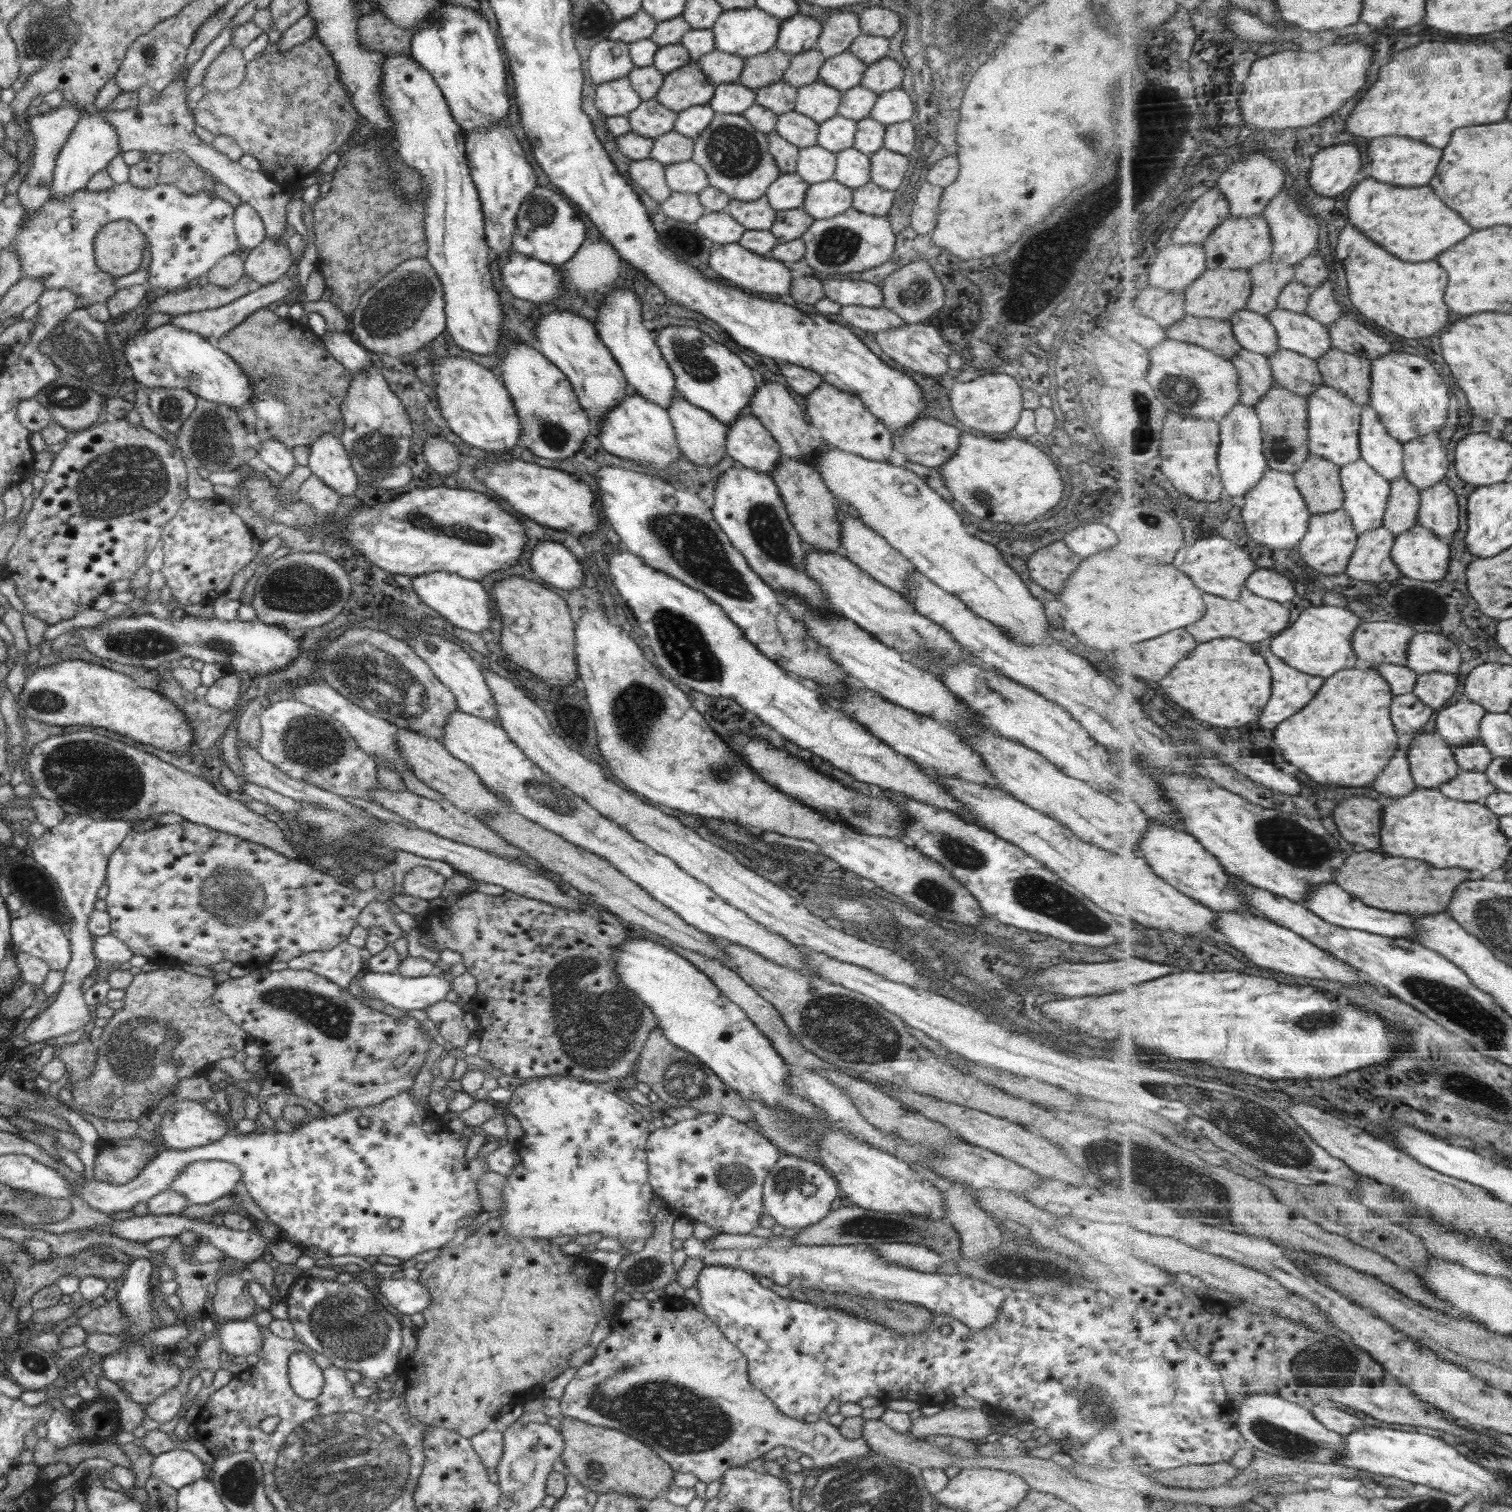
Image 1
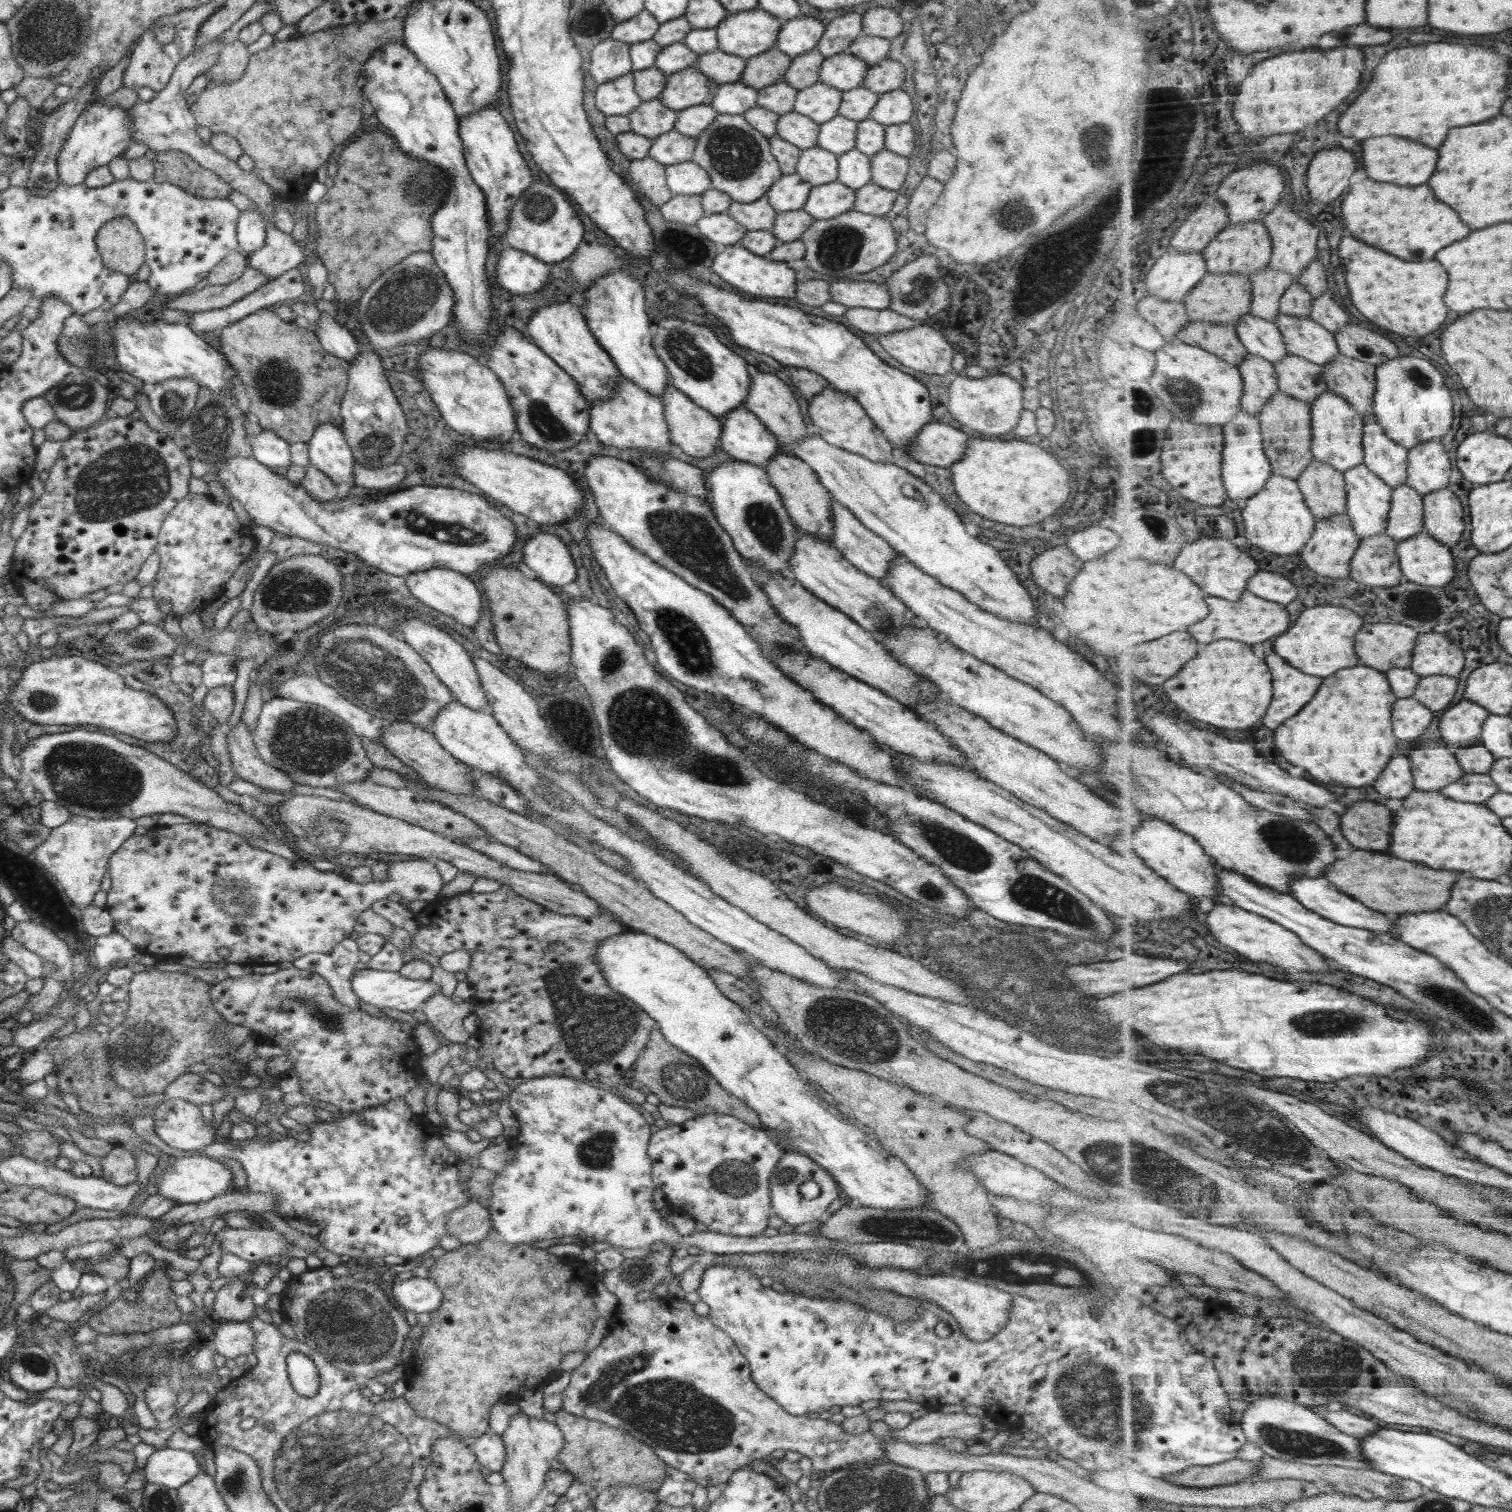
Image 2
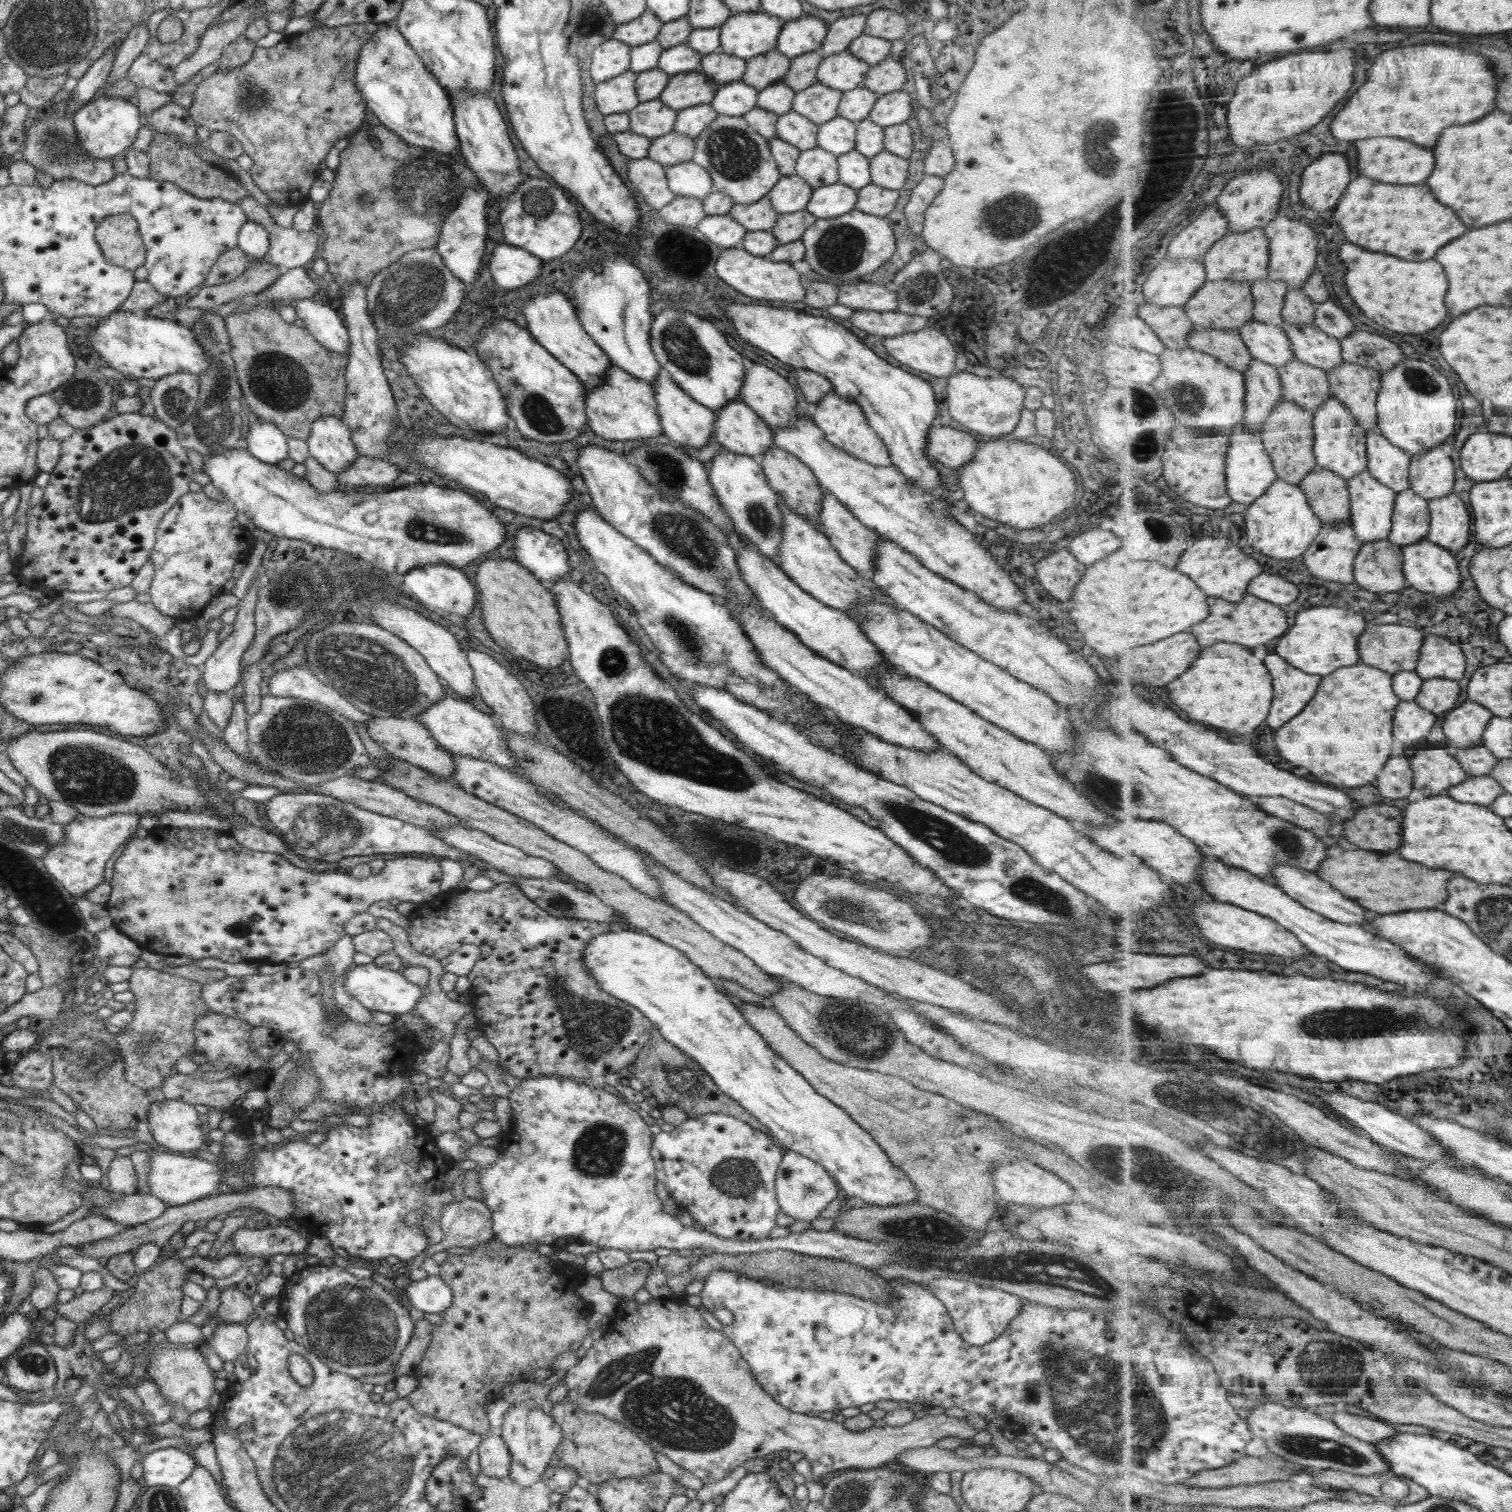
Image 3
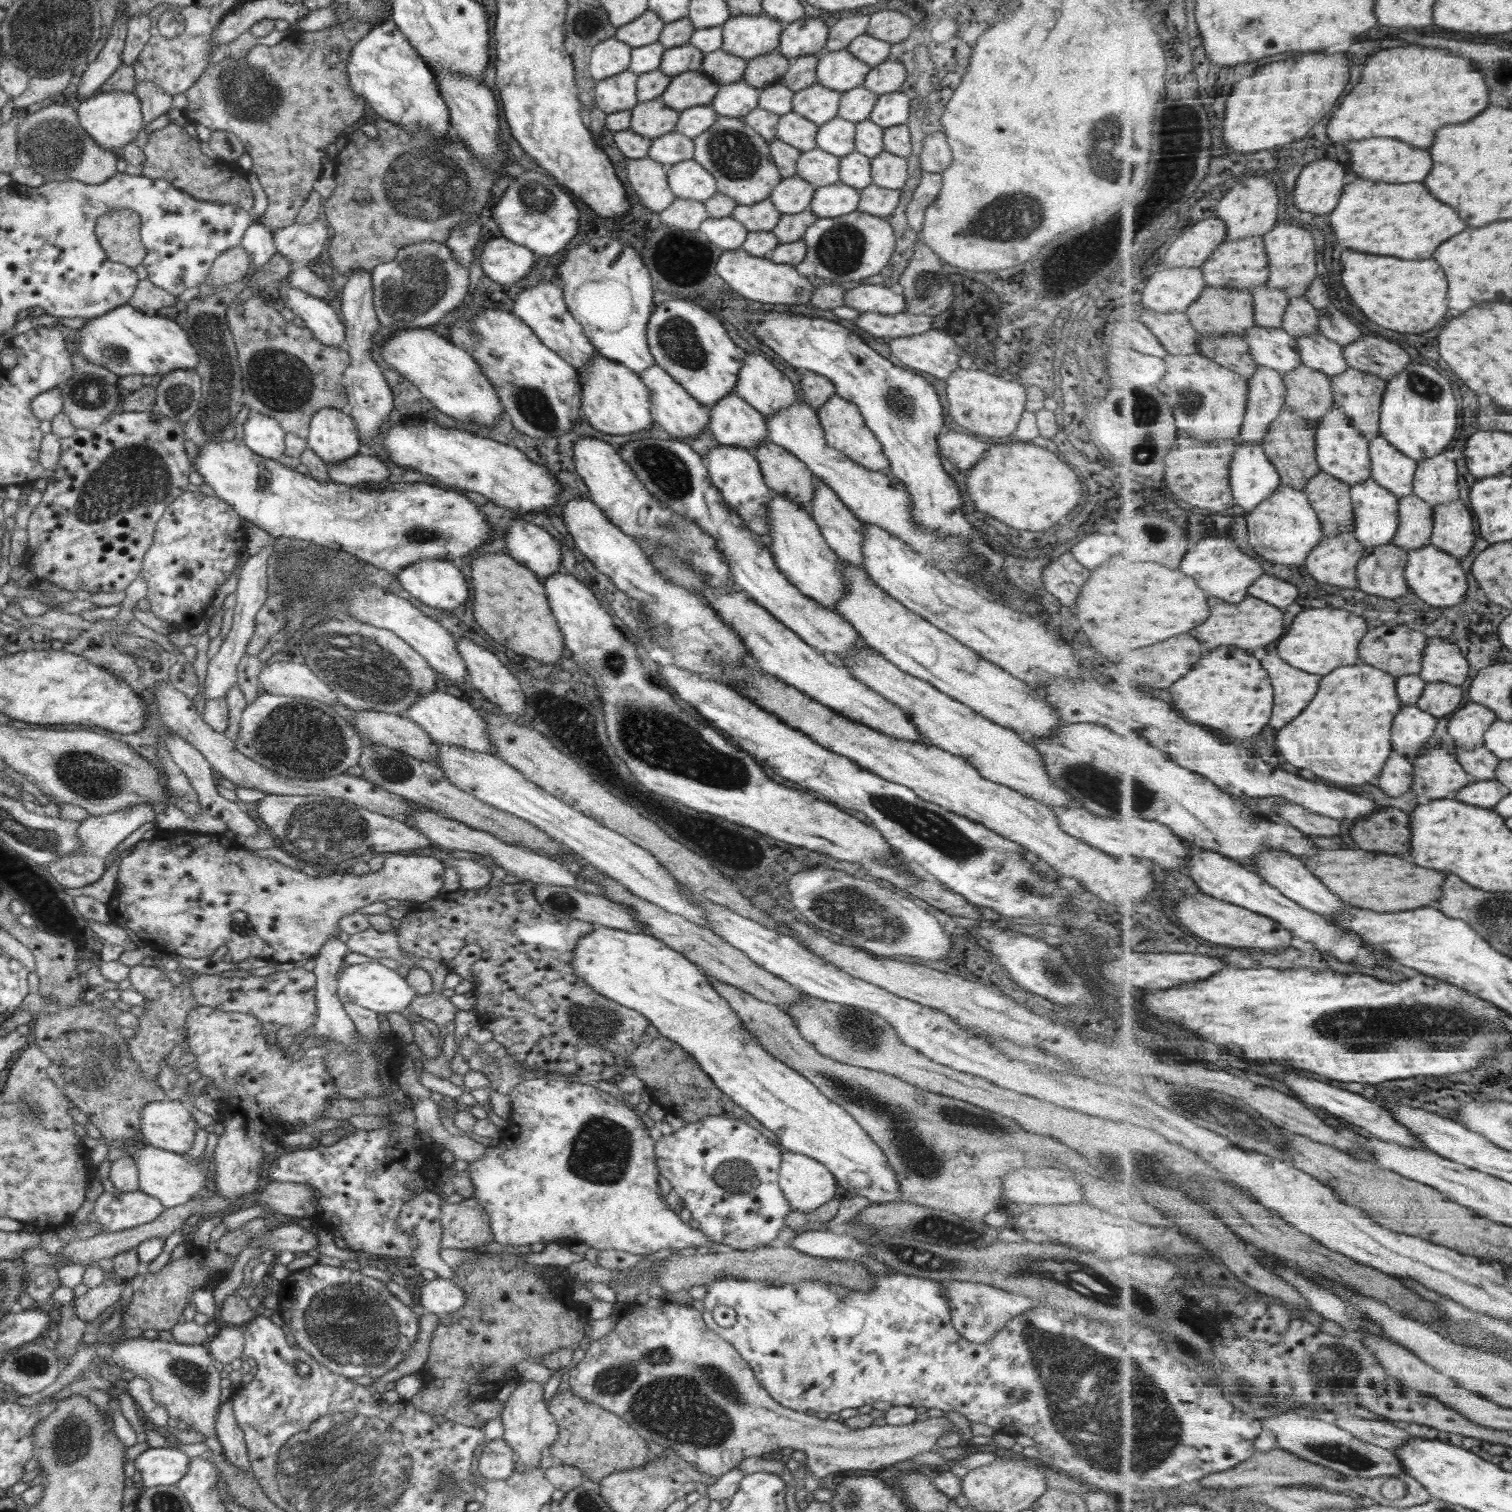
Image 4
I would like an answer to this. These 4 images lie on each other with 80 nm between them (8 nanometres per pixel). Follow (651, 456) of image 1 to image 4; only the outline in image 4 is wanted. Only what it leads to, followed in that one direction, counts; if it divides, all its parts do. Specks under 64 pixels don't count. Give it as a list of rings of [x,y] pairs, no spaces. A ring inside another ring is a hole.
[[[598,354],[585,368],[579,368],[578,374],[582,380],[581,414],[592,428],[604,434],[634,434],[653,427],[655,420],[649,411],[651,392],[629,368]]]

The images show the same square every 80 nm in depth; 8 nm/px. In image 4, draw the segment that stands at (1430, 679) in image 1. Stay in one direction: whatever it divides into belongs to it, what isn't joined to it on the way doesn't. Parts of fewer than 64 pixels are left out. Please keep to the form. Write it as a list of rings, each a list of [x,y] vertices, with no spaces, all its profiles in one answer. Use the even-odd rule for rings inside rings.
[[[1428,683],[1424,696],[1417,702],[1420,708],[1434,716],[1444,718],[1460,710],[1464,699],[1464,688],[1450,683]]]

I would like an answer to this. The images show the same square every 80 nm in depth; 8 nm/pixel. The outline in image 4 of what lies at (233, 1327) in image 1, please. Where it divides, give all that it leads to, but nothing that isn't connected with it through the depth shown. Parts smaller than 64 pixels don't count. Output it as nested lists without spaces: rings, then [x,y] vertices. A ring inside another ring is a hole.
[[[222,1326],[205,1345],[218,1362],[227,1366],[243,1353],[244,1343],[243,1332],[240,1329]]]

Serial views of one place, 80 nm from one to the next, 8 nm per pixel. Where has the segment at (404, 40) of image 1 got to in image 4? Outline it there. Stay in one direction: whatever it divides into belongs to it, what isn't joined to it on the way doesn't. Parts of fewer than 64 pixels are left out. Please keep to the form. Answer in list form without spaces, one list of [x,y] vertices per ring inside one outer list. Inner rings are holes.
[[[350,19],[324,30],[315,30],[312,32],[291,30],[276,46],[264,46],[258,43],[254,48],[251,48],[244,58],[228,56],[226,59],[206,68],[204,73],[184,94],[186,100],[188,100],[188,107],[184,110],[184,116],[190,124],[201,124],[210,129],[210,131],[225,131],[235,135],[240,140],[240,143],[244,145],[245,152],[253,158],[253,165],[250,172],[256,174],[266,196],[268,196],[268,208],[260,218],[260,222],[272,232],[274,229],[284,228],[294,223],[298,212],[305,205],[310,192],[313,190],[312,186],[314,186],[314,182],[322,177],[321,165],[326,160],[326,147],[335,143],[339,135],[346,128],[351,127],[354,123],[356,124],[357,121],[361,122],[362,116],[364,116],[365,101],[350,88],[348,74],[346,74],[346,63],[348,63],[348,57],[350,57],[350,53],[354,46],[356,46],[356,43],[360,42],[372,30],[372,27],[370,23],[360,22],[358,19]]]

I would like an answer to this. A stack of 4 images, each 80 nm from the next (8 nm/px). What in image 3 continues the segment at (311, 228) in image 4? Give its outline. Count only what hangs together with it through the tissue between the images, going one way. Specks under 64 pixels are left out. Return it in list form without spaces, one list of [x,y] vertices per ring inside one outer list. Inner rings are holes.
[[[251,195],[248,198],[240,200],[238,206],[242,208],[242,211],[246,213],[246,217],[251,221],[261,224],[269,234],[269,249],[265,254],[263,260],[253,260],[253,261],[263,261],[271,262],[272,264],[277,264],[284,268],[285,270],[289,268],[302,267],[306,262],[310,262],[316,254],[316,247],[318,246],[318,233],[314,231],[296,231],[296,229],[284,228],[274,222],[274,219],[270,217],[269,213],[254,200]]]

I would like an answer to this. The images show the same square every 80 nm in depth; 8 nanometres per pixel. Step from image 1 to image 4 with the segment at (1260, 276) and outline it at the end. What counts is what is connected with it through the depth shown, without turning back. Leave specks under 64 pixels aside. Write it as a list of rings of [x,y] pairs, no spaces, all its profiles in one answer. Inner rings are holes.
[[[1267,284],[1252,291],[1255,296],[1257,324],[1282,329],[1286,311],[1291,305],[1289,294],[1285,290],[1269,287]]]

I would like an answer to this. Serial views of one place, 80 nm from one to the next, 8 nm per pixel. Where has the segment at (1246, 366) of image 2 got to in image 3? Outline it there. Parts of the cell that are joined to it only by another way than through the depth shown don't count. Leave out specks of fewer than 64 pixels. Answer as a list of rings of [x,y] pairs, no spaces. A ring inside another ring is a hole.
[[[1254,359],[1245,372],[1247,378],[1247,418],[1249,429],[1261,435],[1264,423],[1284,399],[1283,378],[1280,369],[1273,364]]]

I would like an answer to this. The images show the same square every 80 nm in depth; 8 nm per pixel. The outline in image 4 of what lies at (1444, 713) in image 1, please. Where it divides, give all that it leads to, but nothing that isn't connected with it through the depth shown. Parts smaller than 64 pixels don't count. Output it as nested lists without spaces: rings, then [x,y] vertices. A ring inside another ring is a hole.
[[[1472,702],[1455,712],[1448,723],[1448,731],[1458,748],[1476,750],[1485,746],[1487,732],[1498,719],[1498,713],[1491,708]]]

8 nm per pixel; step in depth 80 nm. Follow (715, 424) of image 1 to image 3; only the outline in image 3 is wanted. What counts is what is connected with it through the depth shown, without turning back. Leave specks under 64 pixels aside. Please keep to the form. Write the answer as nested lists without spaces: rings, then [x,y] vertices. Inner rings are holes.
[[[664,368],[652,382],[655,390],[657,411],[663,428],[663,434],[668,436],[675,446],[702,448],[711,438],[714,438],[715,412],[697,403],[688,393],[684,392],[670,377]]]

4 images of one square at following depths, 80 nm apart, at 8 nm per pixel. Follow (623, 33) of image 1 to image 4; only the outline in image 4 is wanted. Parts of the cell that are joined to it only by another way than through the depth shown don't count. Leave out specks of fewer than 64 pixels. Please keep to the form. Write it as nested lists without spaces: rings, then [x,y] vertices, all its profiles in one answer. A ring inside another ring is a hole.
[[[648,9],[636,20],[617,27],[615,37],[628,46],[636,48],[659,41],[659,36],[665,22],[652,10]]]

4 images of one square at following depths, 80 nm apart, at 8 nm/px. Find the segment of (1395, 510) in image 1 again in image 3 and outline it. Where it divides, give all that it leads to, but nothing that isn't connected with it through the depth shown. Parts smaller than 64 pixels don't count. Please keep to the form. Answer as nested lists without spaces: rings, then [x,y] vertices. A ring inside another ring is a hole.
[[[1411,488],[1399,492],[1389,540],[1404,547],[1418,544],[1430,536],[1431,522],[1430,500]]]

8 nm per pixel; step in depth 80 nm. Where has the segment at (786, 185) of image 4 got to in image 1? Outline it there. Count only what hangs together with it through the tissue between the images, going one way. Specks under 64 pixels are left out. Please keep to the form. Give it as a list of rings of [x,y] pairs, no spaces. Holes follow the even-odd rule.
[[[782,173],[765,192],[768,204],[776,211],[802,209],[808,183],[794,173]]]

